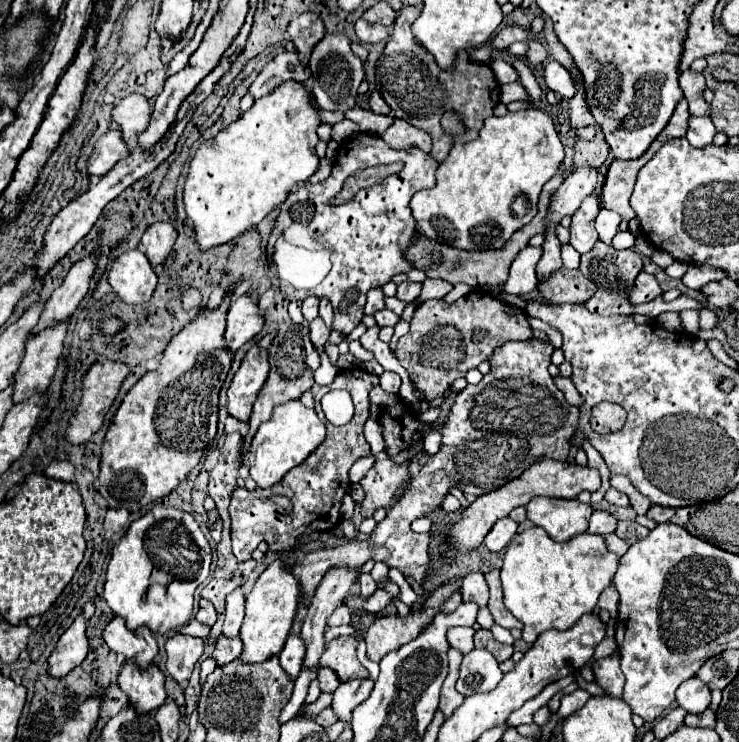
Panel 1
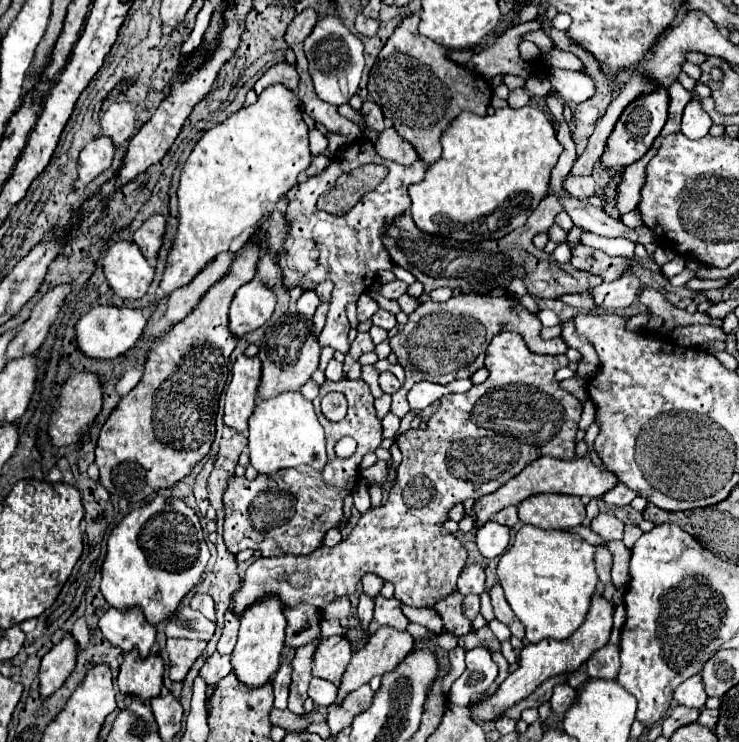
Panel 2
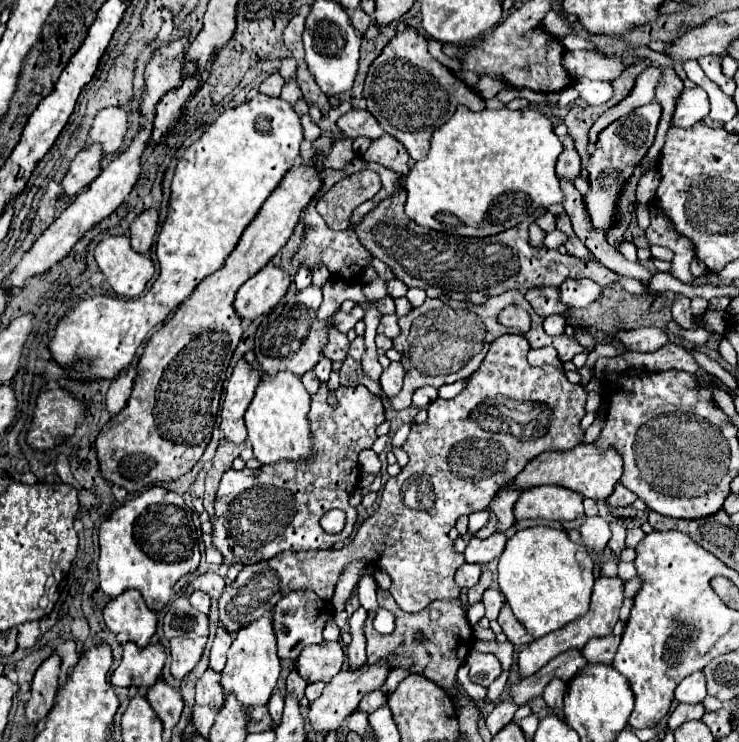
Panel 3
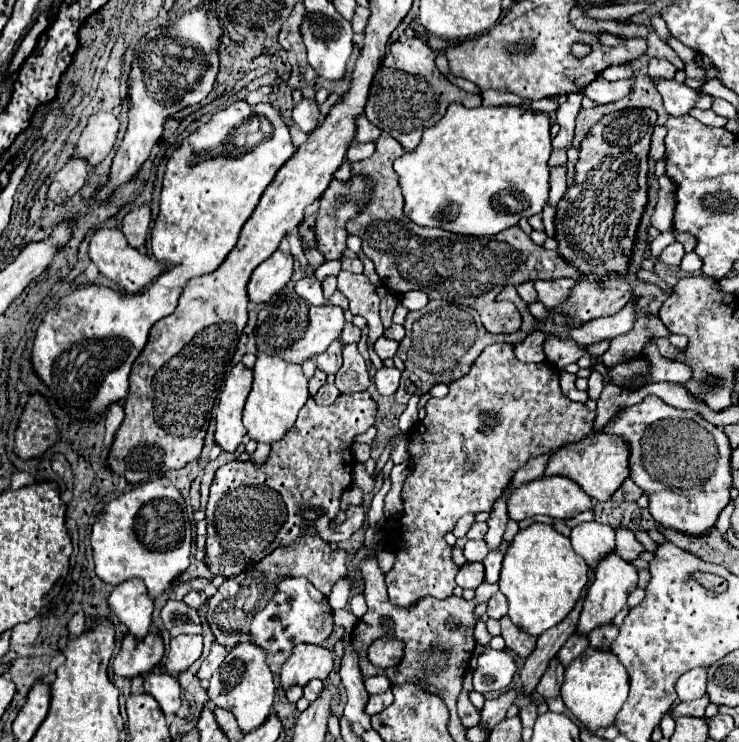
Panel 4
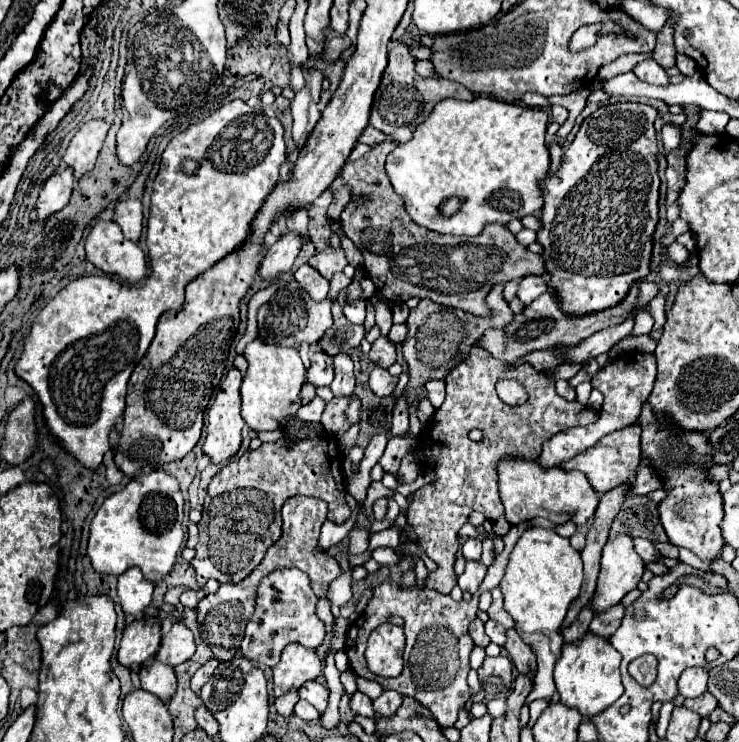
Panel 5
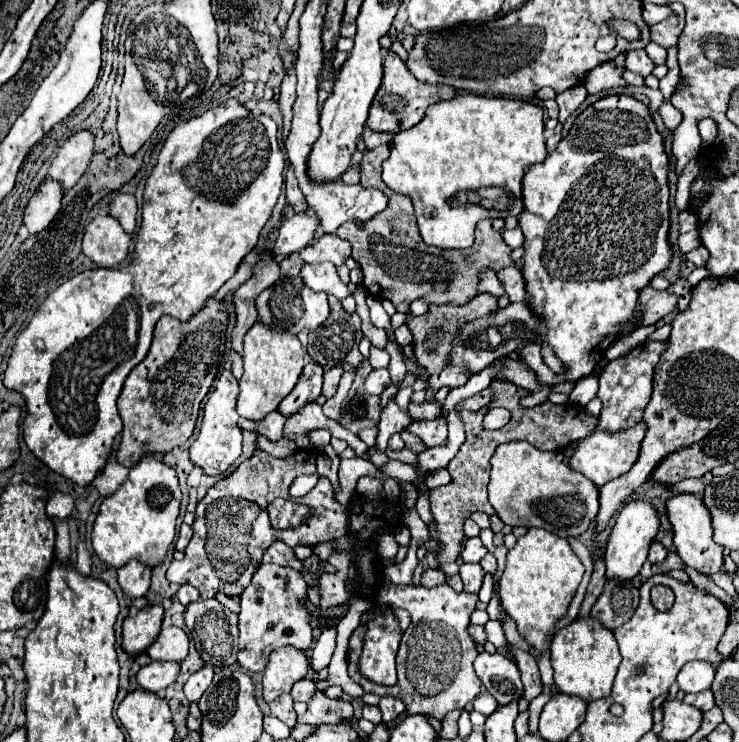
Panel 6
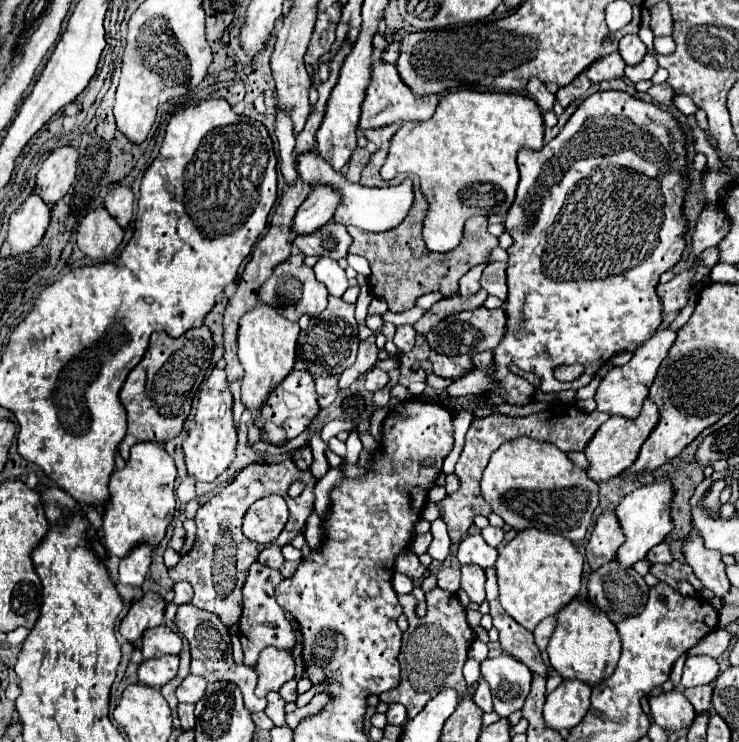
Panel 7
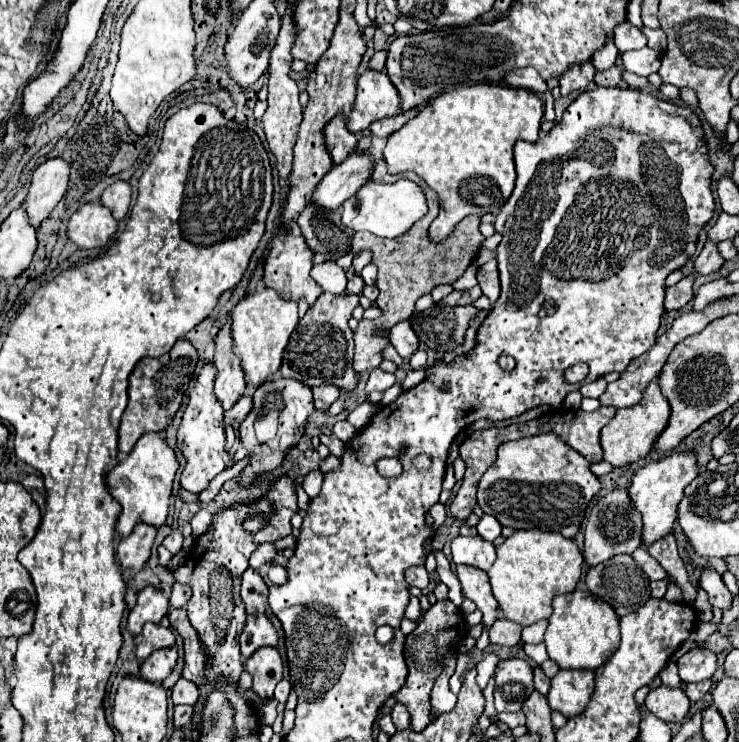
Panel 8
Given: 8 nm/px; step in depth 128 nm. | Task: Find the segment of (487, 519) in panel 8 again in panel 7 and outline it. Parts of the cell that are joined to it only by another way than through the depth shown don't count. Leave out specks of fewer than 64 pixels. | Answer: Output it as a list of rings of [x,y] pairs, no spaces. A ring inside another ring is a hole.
[[[488,526],[488,528],[482,530],[482,536],[484,536],[484,540],[490,546],[500,546],[502,540],[504,540],[504,530],[502,528],[494,528],[494,526]]]

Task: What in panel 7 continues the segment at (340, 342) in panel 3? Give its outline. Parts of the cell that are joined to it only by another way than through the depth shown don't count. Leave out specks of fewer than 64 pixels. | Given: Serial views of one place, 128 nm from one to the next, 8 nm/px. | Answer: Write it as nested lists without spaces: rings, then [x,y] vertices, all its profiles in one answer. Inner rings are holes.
[[[292,370],[288,374],[288,380],[284,380],[284,384],[280,384],[280,388],[276,388],[276,392],[272,392],[272,396],[268,398],[268,404],[264,404],[264,410],[260,410],[256,424],[260,428],[264,428],[266,424],[278,426],[286,432],[286,438],[296,438],[302,430],[308,428],[308,424],[314,420],[314,416],[318,414],[318,400],[316,400],[316,390],[314,390],[314,376],[308,370]]]

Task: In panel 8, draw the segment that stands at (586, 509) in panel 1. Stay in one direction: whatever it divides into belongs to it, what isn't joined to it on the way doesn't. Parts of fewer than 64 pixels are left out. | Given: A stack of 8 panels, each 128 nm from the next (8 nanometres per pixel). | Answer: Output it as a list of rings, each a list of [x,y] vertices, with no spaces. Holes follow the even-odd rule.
[[[538,434],[498,446],[498,456],[494,464],[484,472],[478,484],[478,504],[484,514],[494,516],[502,526],[512,526],[514,530],[538,528],[574,538],[580,530],[586,508],[598,490],[600,482],[590,472],[590,462],[584,456],[572,452],[556,434]]]

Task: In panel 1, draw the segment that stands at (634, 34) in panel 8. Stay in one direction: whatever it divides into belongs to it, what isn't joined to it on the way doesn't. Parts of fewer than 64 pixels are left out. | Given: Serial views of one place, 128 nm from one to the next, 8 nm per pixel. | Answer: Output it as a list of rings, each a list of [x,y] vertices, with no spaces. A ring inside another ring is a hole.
[[[708,116],[702,118],[690,118],[690,126],[688,126],[688,142],[694,148],[704,148],[708,144],[712,144],[712,138],[716,134],[716,128],[712,124],[712,120]]]

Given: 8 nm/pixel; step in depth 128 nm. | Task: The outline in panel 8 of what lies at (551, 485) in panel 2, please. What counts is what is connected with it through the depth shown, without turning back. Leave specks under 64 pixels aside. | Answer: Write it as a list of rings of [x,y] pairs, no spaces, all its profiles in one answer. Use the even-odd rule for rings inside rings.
[[[654,378],[652,384],[646,388],[640,404],[636,404],[634,408],[616,410],[616,416],[602,428],[602,432],[600,432],[600,446],[604,452],[602,460],[610,462],[614,468],[624,468],[628,464],[638,462],[640,458],[644,458],[652,450],[654,438],[668,424],[668,416],[670,416],[668,400],[662,396],[660,388],[658,388],[658,378]]]

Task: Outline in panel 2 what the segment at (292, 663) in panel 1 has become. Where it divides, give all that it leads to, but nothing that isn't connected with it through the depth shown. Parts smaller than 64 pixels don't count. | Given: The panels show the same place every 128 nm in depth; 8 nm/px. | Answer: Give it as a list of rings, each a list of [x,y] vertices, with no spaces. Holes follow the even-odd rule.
[[[282,662],[276,676],[274,676],[274,708],[284,710],[288,706],[288,694],[290,694],[290,674],[292,674],[292,664]]]

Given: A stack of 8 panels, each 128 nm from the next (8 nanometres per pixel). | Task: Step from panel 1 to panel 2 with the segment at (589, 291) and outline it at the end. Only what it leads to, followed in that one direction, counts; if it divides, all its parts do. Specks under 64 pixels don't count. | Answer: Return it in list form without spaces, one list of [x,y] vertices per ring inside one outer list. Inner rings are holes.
[[[551,90],[545,100],[553,117],[559,121],[558,142],[564,146],[564,152],[560,154],[560,160],[552,170],[550,192],[540,202],[536,212],[532,212],[532,216],[528,218],[528,224],[524,228],[518,228],[516,232],[510,232],[502,240],[478,242],[478,244],[456,242],[456,240],[450,240],[450,238],[424,234],[416,228],[410,212],[406,212],[400,220],[396,220],[396,224],[392,224],[392,228],[388,228],[388,236],[384,236],[384,240],[388,240],[392,262],[396,266],[402,266],[408,272],[412,272],[424,284],[426,292],[430,292],[434,288],[440,288],[440,286],[448,286],[448,288],[460,286],[464,294],[470,294],[470,292],[488,294],[492,288],[498,288],[498,286],[506,288],[510,278],[516,276],[516,274],[524,276],[528,292],[536,298],[542,298],[542,300],[548,300],[548,298],[556,300],[564,294],[582,294],[582,292],[588,292],[590,288],[602,284],[600,276],[594,276],[590,272],[580,272],[580,270],[572,268],[570,264],[558,264],[550,254],[544,254],[542,250],[534,248],[534,244],[532,244],[532,238],[540,232],[546,232],[554,224],[556,214],[560,214],[564,210],[564,206],[560,204],[560,198],[570,196],[564,188],[564,178],[568,176],[568,172],[572,170],[572,166],[576,162],[576,144],[572,140],[570,128],[568,128],[568,124],[566,124],[563,117],[564,102],[562,98],[553,92]]]

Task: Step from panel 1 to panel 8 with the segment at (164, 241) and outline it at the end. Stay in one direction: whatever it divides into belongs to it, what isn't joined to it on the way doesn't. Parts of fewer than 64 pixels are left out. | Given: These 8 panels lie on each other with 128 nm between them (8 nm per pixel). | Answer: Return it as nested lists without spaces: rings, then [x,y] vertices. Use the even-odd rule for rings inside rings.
[[[122,180],[108,186],[102,192],[102,204],[112,212],[116,220],[124,220],[124,216],[130,210],[130,200],[132,200],[132,190],[128,182],[122,182]]]

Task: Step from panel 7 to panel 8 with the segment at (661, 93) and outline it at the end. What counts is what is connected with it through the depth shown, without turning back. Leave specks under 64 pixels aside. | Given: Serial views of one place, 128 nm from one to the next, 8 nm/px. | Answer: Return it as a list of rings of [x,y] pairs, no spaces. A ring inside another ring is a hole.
[[[624,72],[624,80],[632,86],[632,88],[636,88],[636,90],[650,90],[650,92],[656,92],[658,88],[656,86],[652,86],[650,82],[648,82],[648,78],[640,78],[640,76],[630,76],[630,72]]]

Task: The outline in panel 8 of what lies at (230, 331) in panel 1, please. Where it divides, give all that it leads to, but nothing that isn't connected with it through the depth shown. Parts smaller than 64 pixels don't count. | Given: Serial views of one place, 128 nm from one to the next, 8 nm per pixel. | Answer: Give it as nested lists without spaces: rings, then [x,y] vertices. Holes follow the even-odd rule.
[[[370,152],[350,154],[342,164],[332,166],[332,170],[320,180],[312,192],[310,202],[322,210],[336,210],[342,202],[354,196],[364,182],[368,182],[372,170]]]

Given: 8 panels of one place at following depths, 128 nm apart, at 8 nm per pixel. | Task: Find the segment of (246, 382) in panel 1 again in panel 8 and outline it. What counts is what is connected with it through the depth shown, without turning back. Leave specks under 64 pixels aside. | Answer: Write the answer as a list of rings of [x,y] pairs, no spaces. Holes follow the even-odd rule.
[[[212,364],[204,366],[200,376],[196,378],[196,384],[190,392],[190,400],[182,418],[182,426],[178,430],[178,448],[186,460],[186,466],[182,470],[180,484],[182,488],[190,492],[202,492],[214,476],[218,476],[224,468],[224,446],[226,446],[226,432],[224,424],[220,418],[220,404],[214,394],[214,378],[216,378],[216,368]]]

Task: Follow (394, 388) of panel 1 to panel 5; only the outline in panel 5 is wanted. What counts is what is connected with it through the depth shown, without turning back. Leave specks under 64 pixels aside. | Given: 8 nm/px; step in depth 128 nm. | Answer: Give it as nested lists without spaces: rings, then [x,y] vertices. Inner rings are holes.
[[[376,366],[370,374],[370,388],[376,396],[390,396],[398,384],[398,378],[392,376],[386,368]]]

